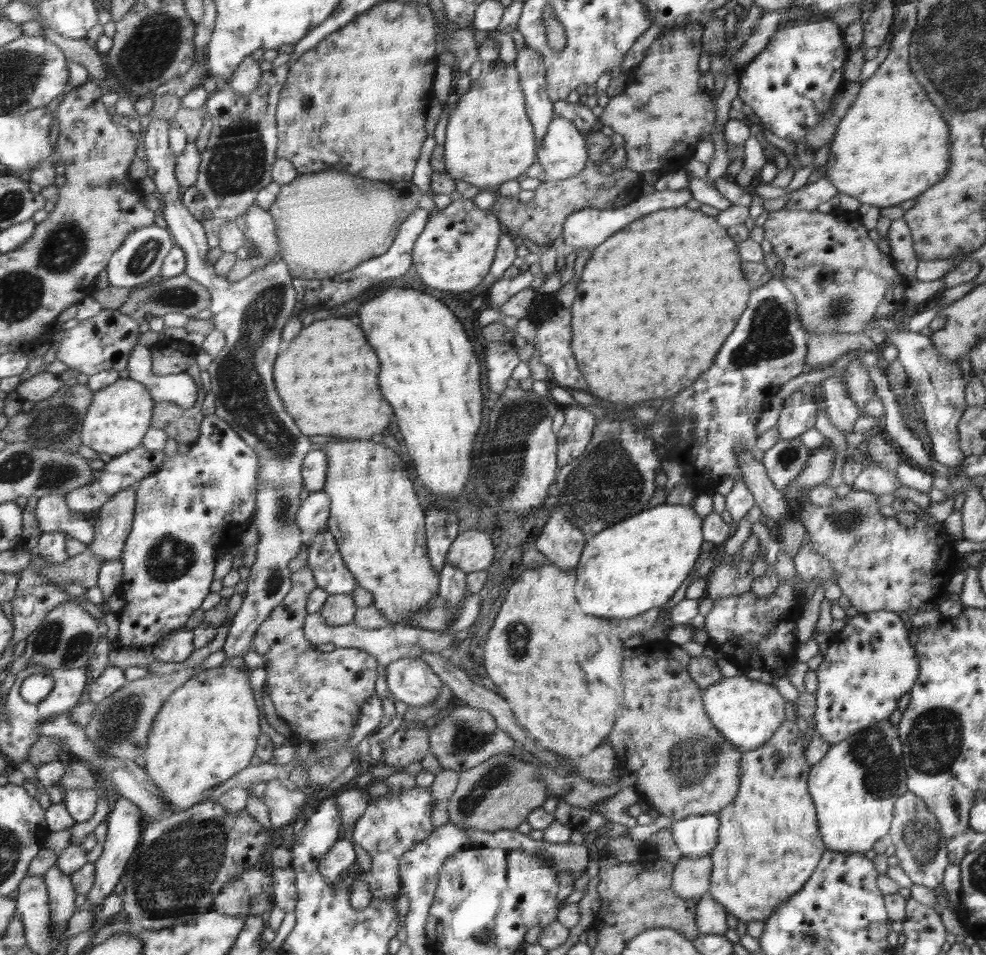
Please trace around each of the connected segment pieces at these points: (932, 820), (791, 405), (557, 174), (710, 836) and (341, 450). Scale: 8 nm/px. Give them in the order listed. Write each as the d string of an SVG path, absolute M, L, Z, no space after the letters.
M909 790L902 793L896 800L893 828L890 829L889 835L891 844L894 844L894 848L896 848L894 855L899 861L898 865L910 877L912 883L935 890L942 882L942 872L946 868L946 860L938 854L940 850L944 850L942 848L942 834L940 834L941 823L936 820L937 815L926 808L926 805L917 794Z
M800 394L785 400L784 409L780 412L778 420L779 440L795 439L813 428L817 421L817 408L810 397Z
M554 115L547 133L537 148L538 164L546 173L547 182L576 177L589 158L587 142L571 120Z
M717 813L694 815L676 821L671 833L684 857L709 855L718 844L719 818Z
M376 438L329 442L322 448L328 455L328 480L323 491L330 497L327 532L332 534L338 545L346 568L354 575L358 585L372 593L374 606L390 624L409 624L413 614L428 605L440 593L440 575L434 570L429 557L424 534L424 512L406 478L400 458L394 451L379 443Z

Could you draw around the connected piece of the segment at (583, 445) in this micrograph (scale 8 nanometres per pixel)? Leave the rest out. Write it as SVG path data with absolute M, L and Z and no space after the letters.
M565 407L566 422L558 432L558 463L561 466L577 462L577 457L584 454L593 438L592 430L596 429L597 419L592 412L584 408Z

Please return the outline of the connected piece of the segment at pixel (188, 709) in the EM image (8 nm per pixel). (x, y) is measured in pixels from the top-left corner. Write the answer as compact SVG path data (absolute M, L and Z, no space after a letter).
M220 666L197 674L190 682L178 689L165 702L159 717L155 720L145 758L146 770L163 790L163 797L171 806L164 817L176 812L192 809L202 803L215 790L221 788L236 772L249 766L254 758L256 738L260 736L258 724L258 706L250 688L250 670L240 670L229 666Z

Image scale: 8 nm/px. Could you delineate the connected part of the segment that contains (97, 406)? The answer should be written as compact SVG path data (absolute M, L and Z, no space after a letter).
M120 379L108 389L96 393L92 407L83 427L83 444L98 454L105 453L113 458L122 457L138 449L153 428L153 416L158 403L154 400L150 388L137 379Z

